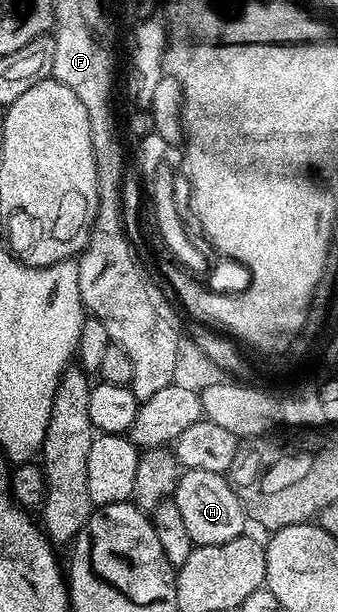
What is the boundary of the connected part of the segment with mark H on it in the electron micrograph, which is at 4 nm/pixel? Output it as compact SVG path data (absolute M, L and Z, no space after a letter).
M186 470L179 475L173 502L188 526L188 534L195 545L223 544L247 531L248 517L240 498L234 493L234 485L223 474L212 474L208 470Z

